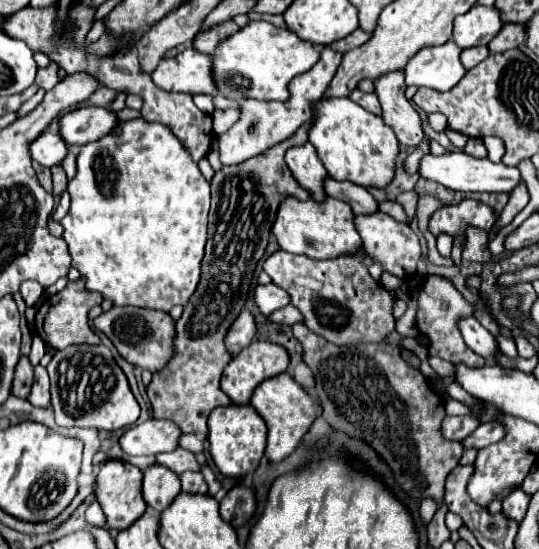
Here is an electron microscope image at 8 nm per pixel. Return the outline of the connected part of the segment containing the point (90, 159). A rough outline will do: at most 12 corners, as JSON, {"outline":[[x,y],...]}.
{"outline":[[165,125],[83,145],[61,219],[87,291],[165,313],[211,191]]}

